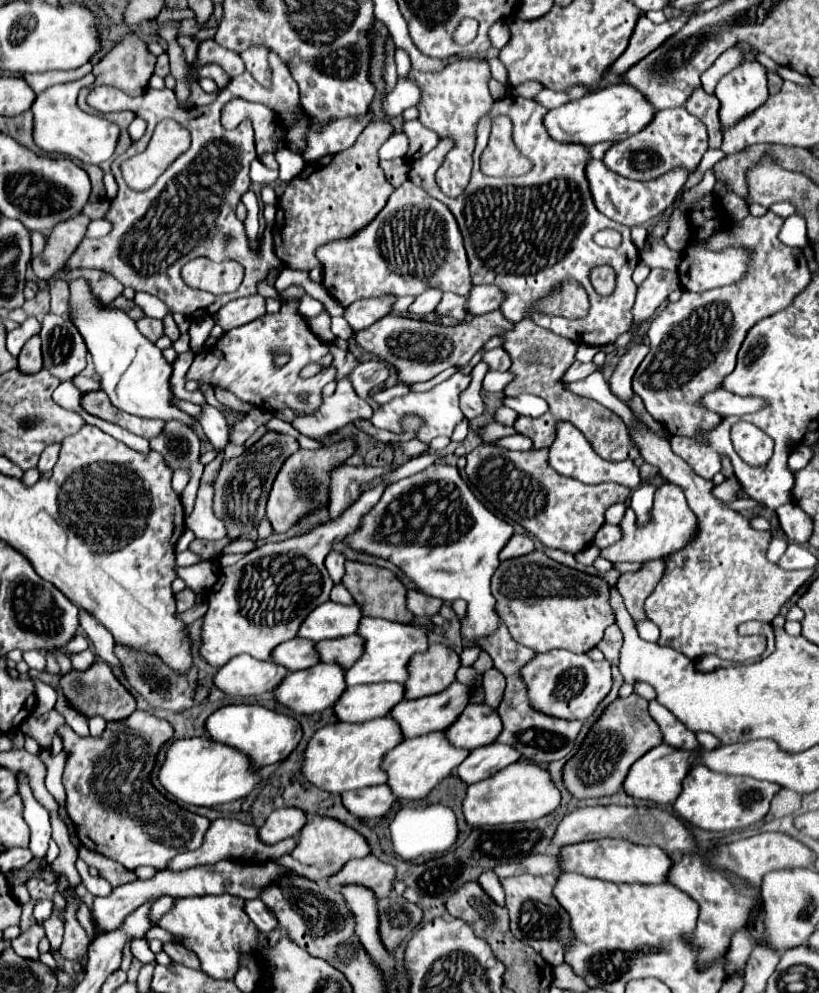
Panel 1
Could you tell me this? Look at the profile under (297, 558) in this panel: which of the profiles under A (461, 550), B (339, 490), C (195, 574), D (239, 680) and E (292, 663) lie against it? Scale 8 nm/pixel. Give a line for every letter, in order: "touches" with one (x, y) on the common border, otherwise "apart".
A: touches (367, 512)
B: touches (347, 507)
C: touches (214, 582)
D: touches (242, 654)
E: touches (280, 644)

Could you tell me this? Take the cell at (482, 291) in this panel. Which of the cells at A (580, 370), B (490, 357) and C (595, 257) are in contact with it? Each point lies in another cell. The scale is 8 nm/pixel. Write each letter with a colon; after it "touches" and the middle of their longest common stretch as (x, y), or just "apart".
A: apart
B: apart
C: touches (494, 285)

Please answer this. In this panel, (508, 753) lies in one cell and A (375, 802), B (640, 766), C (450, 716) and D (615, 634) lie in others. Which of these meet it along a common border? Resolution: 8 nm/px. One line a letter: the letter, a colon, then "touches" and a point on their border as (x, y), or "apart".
A: apart
B: apart
C: apart
D: apart

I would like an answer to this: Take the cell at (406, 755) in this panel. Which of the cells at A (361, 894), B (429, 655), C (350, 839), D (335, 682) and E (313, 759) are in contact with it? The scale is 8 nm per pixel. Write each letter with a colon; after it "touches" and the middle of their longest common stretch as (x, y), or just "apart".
A: apart
B: apart
C: apart
D: apart
E: touches (383, 757)

